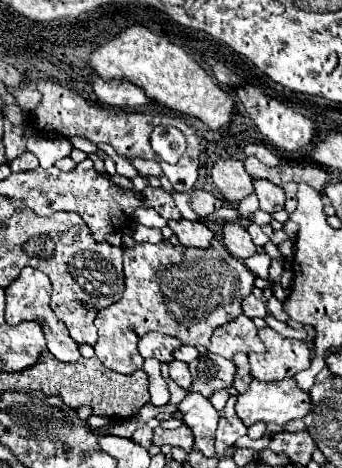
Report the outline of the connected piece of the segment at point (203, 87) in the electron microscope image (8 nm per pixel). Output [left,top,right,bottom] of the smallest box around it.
[89,24,233,130]

